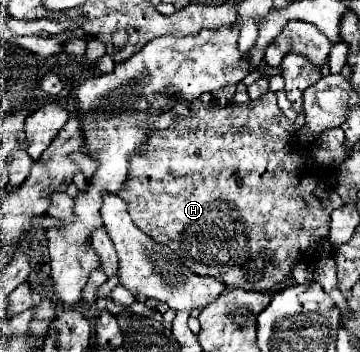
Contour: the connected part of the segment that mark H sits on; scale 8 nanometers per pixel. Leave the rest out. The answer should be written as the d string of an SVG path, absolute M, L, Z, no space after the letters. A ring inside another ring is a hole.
M268 92L268 94L264 94L262 98L258 98L258 100L250 100L248 104L234 104L234 102L230 102L230 104L226 104L226 106L222 106L222 104L218 104L218 102L208 102L208 104L204 104L204 102L200 102L200 100L192 100L190 102L190 114L188 116L178 116L168 128L164 128L164 130L156 130L154 134L152 134L152 142L148 142L148 152L144 154L144 156L136 156L136 160L132 160L132 172L128 172L128 180L124 182L124 188L120 188L120 192L118 192L118 196L128 204L128 214L130 214L130 218L134 220L134 224L144 232L144 234L148 234L148 236L154 236L158 242L162 242L162 244L168 244L182 260L184 260L184 264L192 270L192 272L196 272L196 274L200 274L200 276L214 276L214 278L218 278L220 282L224 282L226 286L232 286L232 288L244 288L244 290L256 290L256 292L264 292L264 290L272 290L276 284L280 284L280 282L284 282L284 280L288 280L288 278L292 278L292 270L294 270L294 266L298 264L298 262L306 262L306 264L310 264L310 266L314 266L314 244L318 244L318 242L322 242L322 240L326 240L328 238L328 230L330 230L330 214L336 210L336 208L342 208L344 206L344 202L340 202L340 196L338 196L338 192L334 190L334 188L330 188L330 186L326 186L326 180L328 180L328 170L324 168L324 166L316 166L316 164L312 164L312 154L310 154L310 146L300 146L300 144L296 144L296 142L300 142L300 136L298 136L298 132L300 132L300 128L304 126L304 116L302 116L302 112L298 114L298 118L296 118L296 122L290 122L282 112L280 112L280 108L278 108L278 104L276 104L276 94L274 92ZM320 184L324 184L326 186L326 192L328 192L328 200L330 200L330 204L328 204L328 208L324 208L324 202L316 196L316 190L318 190L318 186Z

